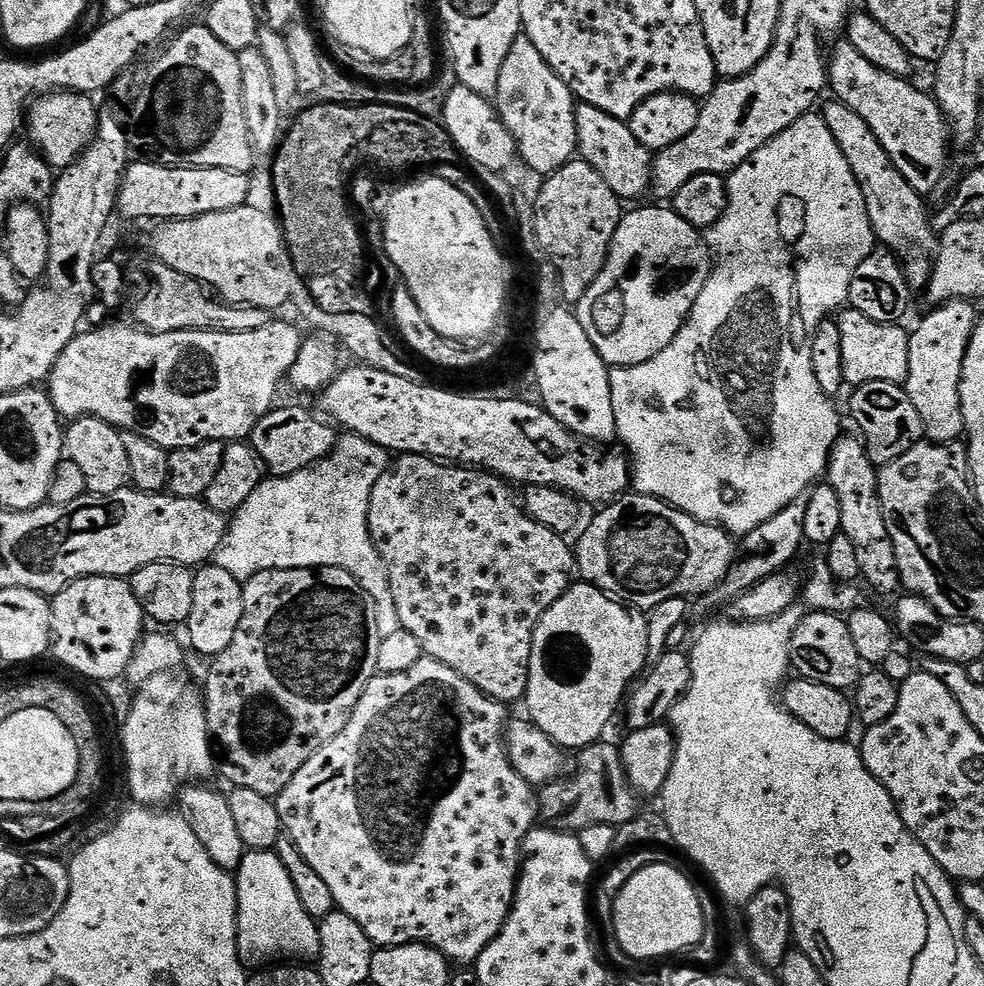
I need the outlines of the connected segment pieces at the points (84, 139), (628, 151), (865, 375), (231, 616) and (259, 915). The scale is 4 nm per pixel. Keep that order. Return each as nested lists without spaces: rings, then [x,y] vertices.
[[[55,91],[35,101],[26,112],[26,132],[32,135],[31,143],[42,153],[53,169],[63,170],[75,164],[88,145],[96,138],[98,111],[91,95],[79,92]]]
[[[577,103],[576,125],[578,126],[578,149],[579,159],[584,160],[610,185],[610,190],[619,196],[621,201],[636,200],[643,192],[647,193],[652,187],[652,162],[653,153],[646,146],[634,138],[627,123],[602,110],[598,110],[589,104]]]
[[[853,307],[839,313],[838,323],[842,334],[842,374],[845,385],[859,386],[870,382],[903,385],[910,370],[910,332],[907,327],[904,329],[900,324],[874,322],[874,318],[866,318],[866,314]]]
[[[215,562],[197,567],[194,572],[194,602],[190,605],[190,618],[186,625],[188,640],[196,652],[205,658],[222,654],[230,642],[234,642],[234,634],[238,634],[238,622],[242,622],[242,581],[234,578],[227,570],[222,570]]]
[[[245,851],[239,868],[234,873],[236,881],[236,945],[238,946],[238,954],[240,962],[245,969],[256,970],[261,966],[272,966],[277,962],[312,962],[320,955],[320,929],[317,921],[313,920],[310,914],[306,914],[306,910],[302,906],[302,902],[298,902],[298,890],[294,890],[294,882],[290,878],[290,874],[286,870],[286,866],[282,866],[282,862],[276,857],[275,851],[270,852],[254,852]]]

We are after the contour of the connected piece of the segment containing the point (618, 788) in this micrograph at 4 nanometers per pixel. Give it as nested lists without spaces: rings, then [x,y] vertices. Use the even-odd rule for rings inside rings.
[[[597,742],[579,749],[580,769],[571,776],[565,775],[552,784],[543,785],[538,792],[538,812],[545,821],[551,822],[555,827],[573,834],[579,834],[586,826],[598,826],[599,824],[615,824],[617,826],[630,822],[638,815],[636,808],[637,793],[632,790],[632,783],[624,773],[624,759],[620,757],[620,749],[614,743],[604,744]]]

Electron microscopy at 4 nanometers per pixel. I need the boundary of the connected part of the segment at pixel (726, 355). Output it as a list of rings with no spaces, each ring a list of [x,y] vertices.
[[[809,114],[798,118],[798,122],[782,130],[782,134],[766,142],[766,146],[754,150],[754,154],[750,154],[742,166],[732,171],[726,183],[726,210],[720,221],[706,232],[706,243],[714,257],[712,277],[706,282],[702,294],[698,294],[698,302],[694,302],[687,322],[682,330],[678,330],[674,342],[662,350],[662,354],[654,354],[650,362],[642,362],[638,366],[612,368],[608,377],[614,402],[616,435],[619,443],[624,443],[623,451],[630,457],[631,487],[637,493],[665,500],[695,520],[704,524],[718,524],[733,537],[742,538],[752,532],[754,526],[762,526],[762,522],[774,518],[782,506],[790,506],[798,494],[808,492],[825,475],[828,455],[832,452],[837,436],[841,435],[842,428],[836,417],[836,408],[832,405],[835,403],[825,396],[818,386],[818,380],[814,378],[814,362],[810,362],[812,336],[824,319],[848,304],[848,287],[854,278],[854,270],[862,266],[865,258],[877,247],[878,241],[870,226],[870,214],[866,210],[866,198],[862,198],[858,178],[854,178],[850,162],[846,162],[842,150],[838,150],[838,142],[834,142],[834,134],[830,134],[823,115]]]

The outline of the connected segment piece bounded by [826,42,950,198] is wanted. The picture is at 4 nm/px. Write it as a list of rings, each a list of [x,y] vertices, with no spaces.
[[[840,42],[827,57],[828,82],[839,103],[850,106],[870,130],[874,130],[874,138],[882,142],[882,150],[890,158],[892,165],[914,186],[921,196],[928,198],[939,186],[948,170],[948,144],[950,145],[950,129],[948,119],[936,104],[935,95],[915,88],[911,79],[895,76],[889,72],[878,70],[874,62],[862,58],[854,46]]]

